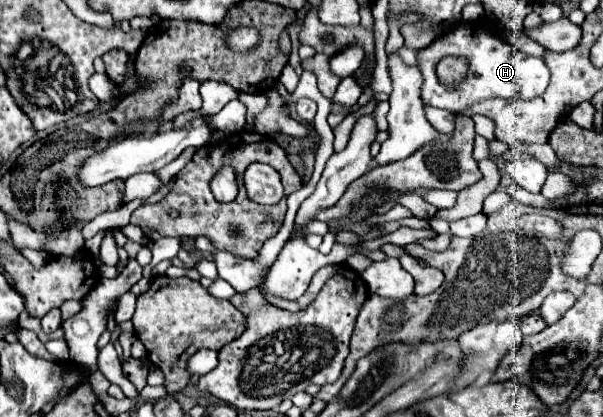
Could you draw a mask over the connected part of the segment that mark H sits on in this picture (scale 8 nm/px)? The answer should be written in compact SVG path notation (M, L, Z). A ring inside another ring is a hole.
M461 21L457 27L453 27L449 33L445 33L441 39L433 41L429 47L421 49L419 53L419 69L423 73L423 89L421 89L421 99L425 105L447 109L451 113L457 113L461 109L467 109L467 105L473 105L475 101L481 99L491 99L491 97L503 97L503 99L533 99L539 97L547 85L549 85L549 69L547 65L531 55L525 55L517 51L513 45L507 41L499 39L499 35L491 33L487 21ZM447 57L467 57L471 67L467 73L467 79L457 85L457 89L447 89L439 83L435 67L437 63Z

